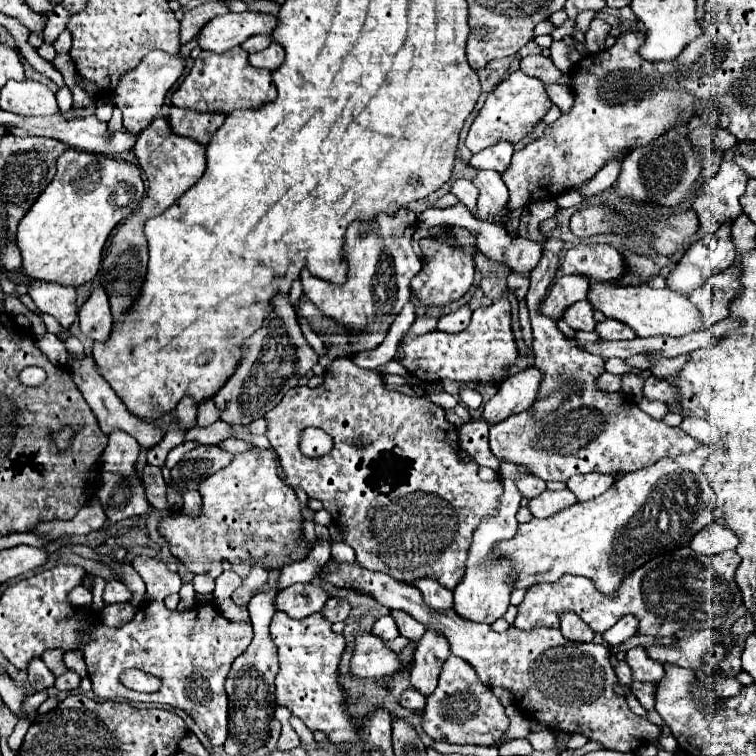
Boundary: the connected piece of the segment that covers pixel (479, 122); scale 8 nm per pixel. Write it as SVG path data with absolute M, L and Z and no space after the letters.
M523 71L511 73L495 91L489 93L485 105L481 107L479 115L475 117L475 123L469 129L469 135L465 139L465 145L471 153L479 153L481 149L487 149L491 145L497 145L499 141L519 143L527 133L535 129L535 125L547 115L547 111L553 107L553 103L547 97L545 83L525 75Z

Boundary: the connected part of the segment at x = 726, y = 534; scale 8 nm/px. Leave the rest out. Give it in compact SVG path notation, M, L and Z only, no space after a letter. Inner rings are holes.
M713 521L691 539L689 547L697 553L703 553L703 555L717 555L717 553L735 549L737 545L739 545L737 535L731 529Z

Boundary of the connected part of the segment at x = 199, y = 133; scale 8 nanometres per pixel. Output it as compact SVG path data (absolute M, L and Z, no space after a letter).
M171 105L169 111L169 125L173 133L195 139L203 145L211 141L215 131L223 125L225 117L217 113L199 113L199 111L187 111Z

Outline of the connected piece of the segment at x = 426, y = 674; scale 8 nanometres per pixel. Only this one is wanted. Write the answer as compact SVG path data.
M427 631L421 641L417 643L415 659L411 665L411 685L417 689L423 697L429 697L437 687L437 677L451 655L447 639L443 639L435 631Z

